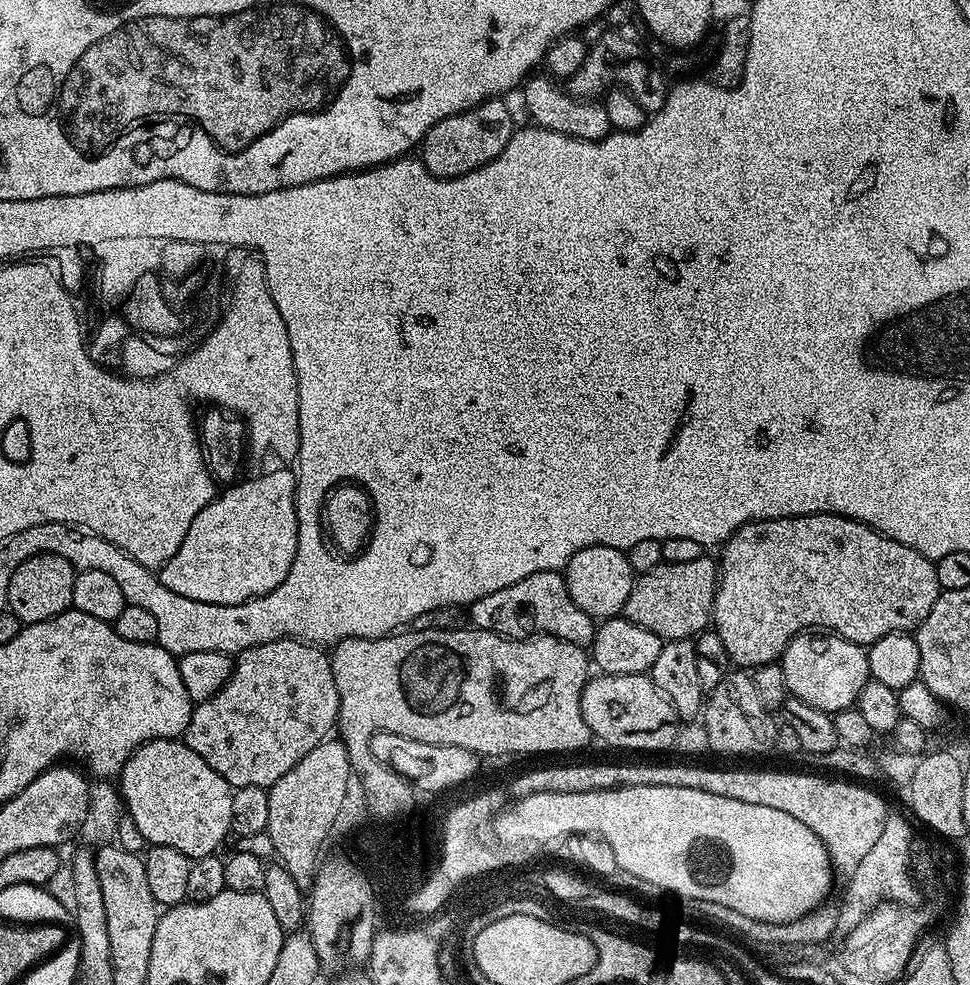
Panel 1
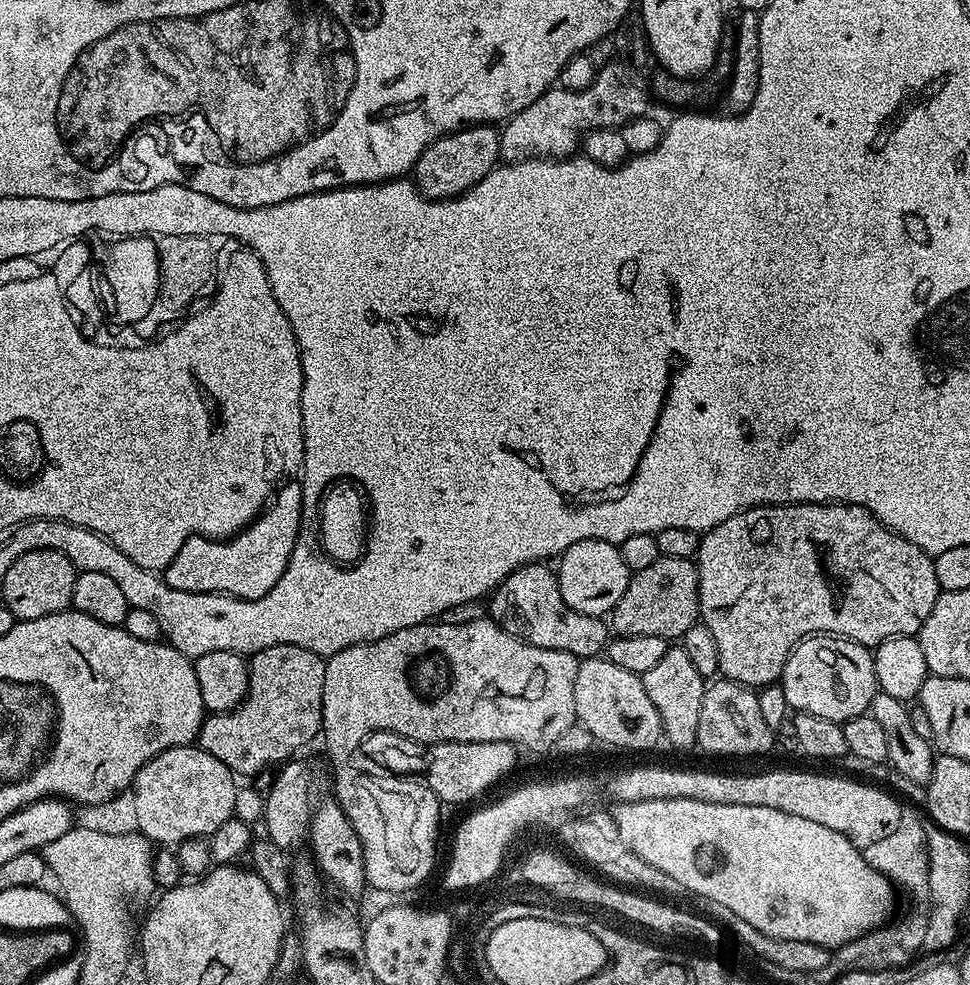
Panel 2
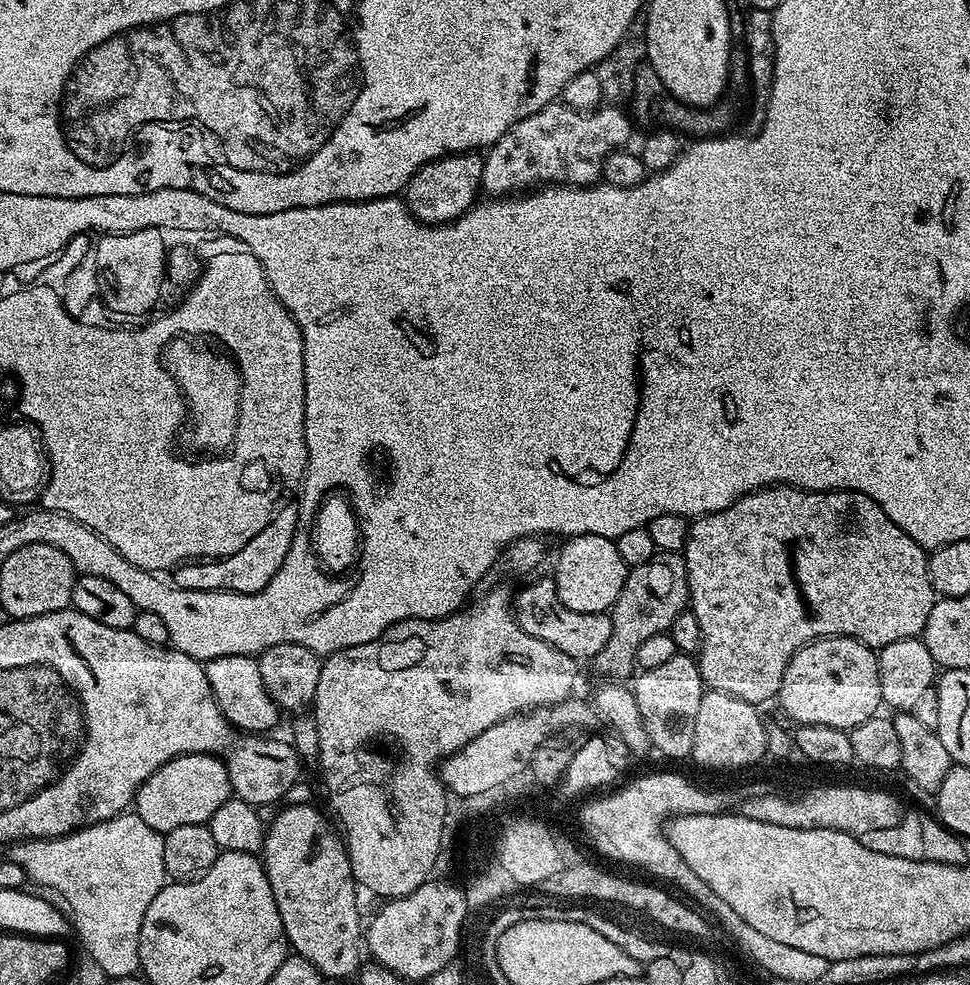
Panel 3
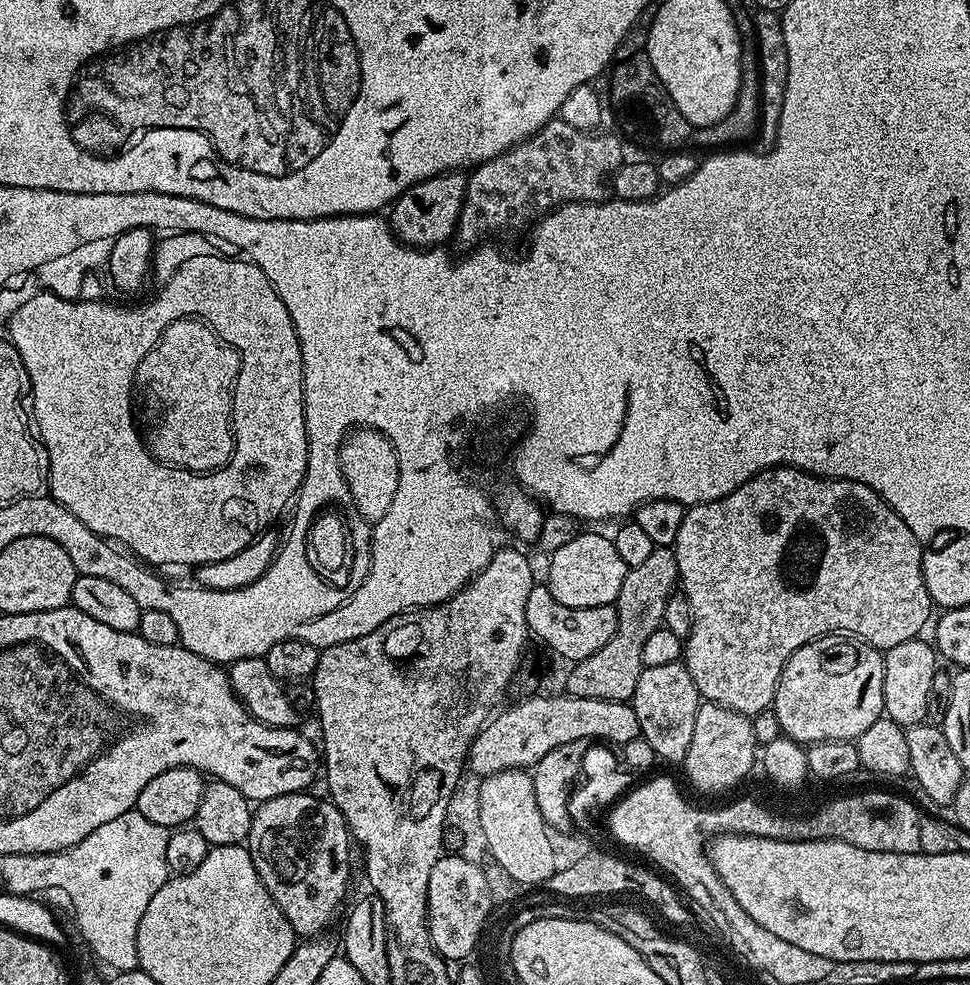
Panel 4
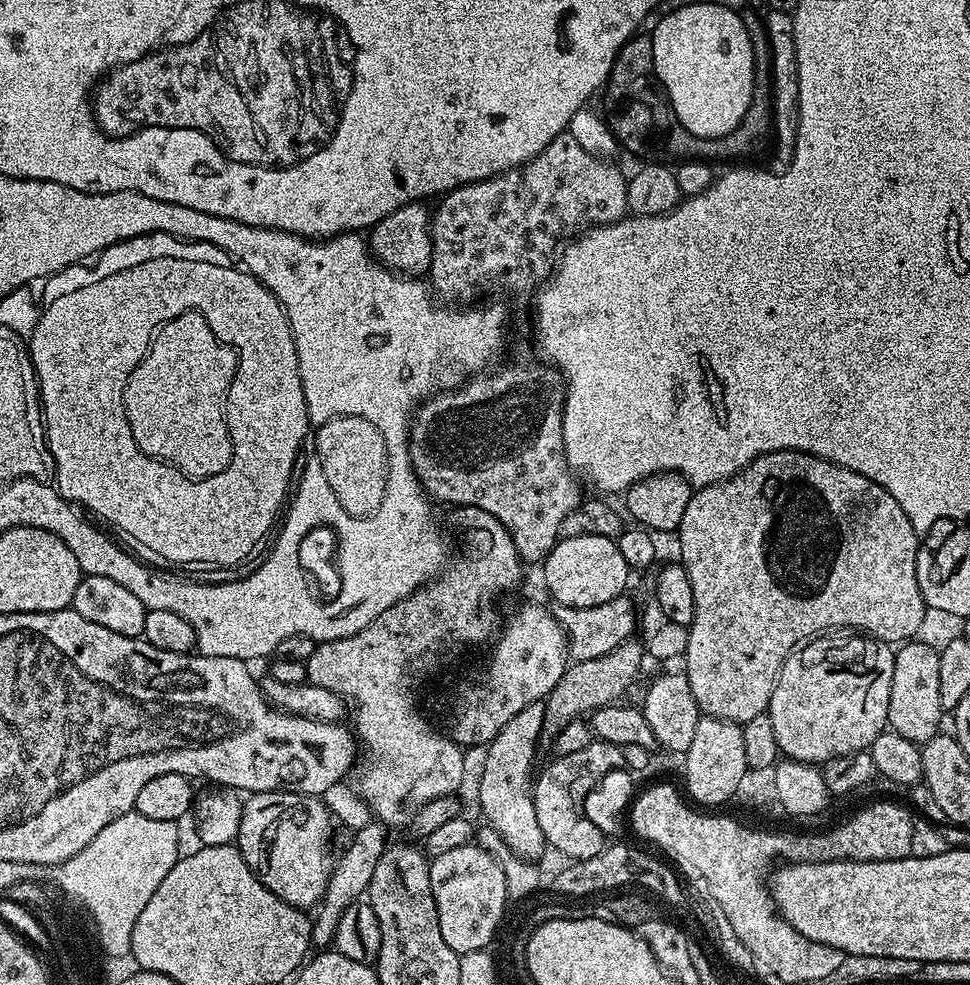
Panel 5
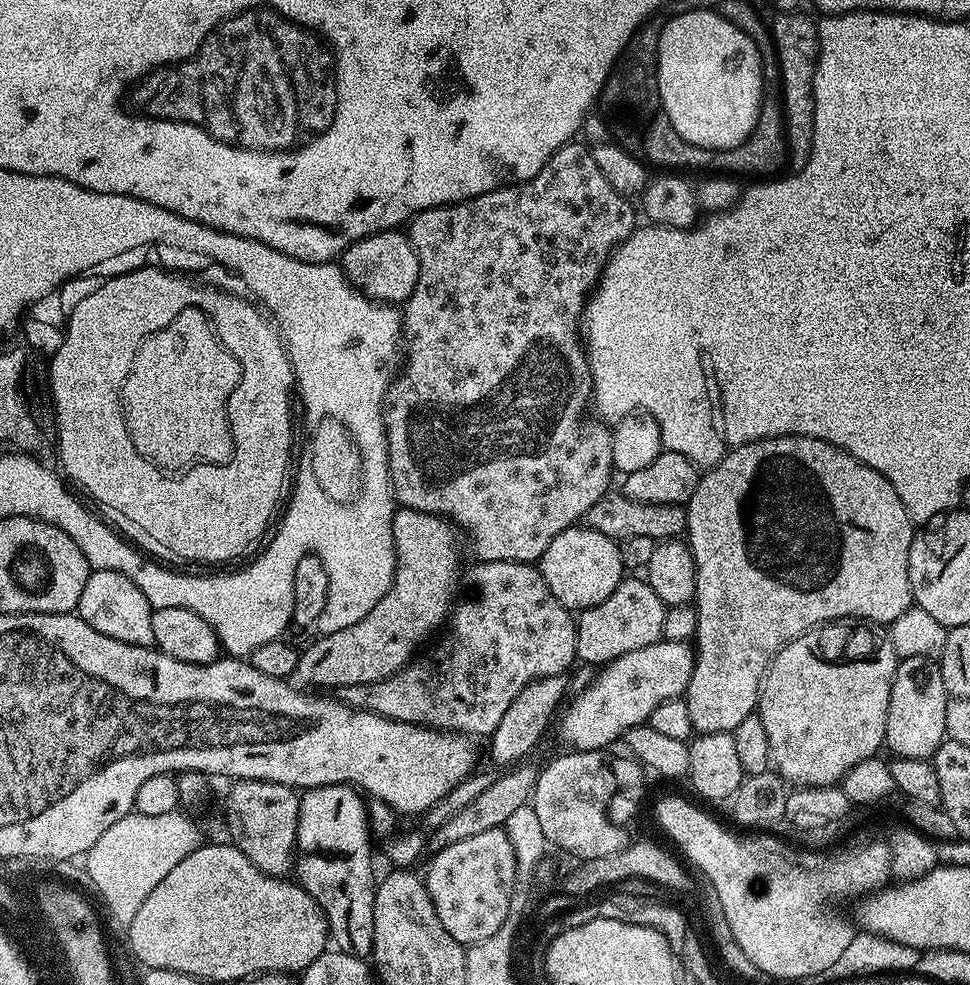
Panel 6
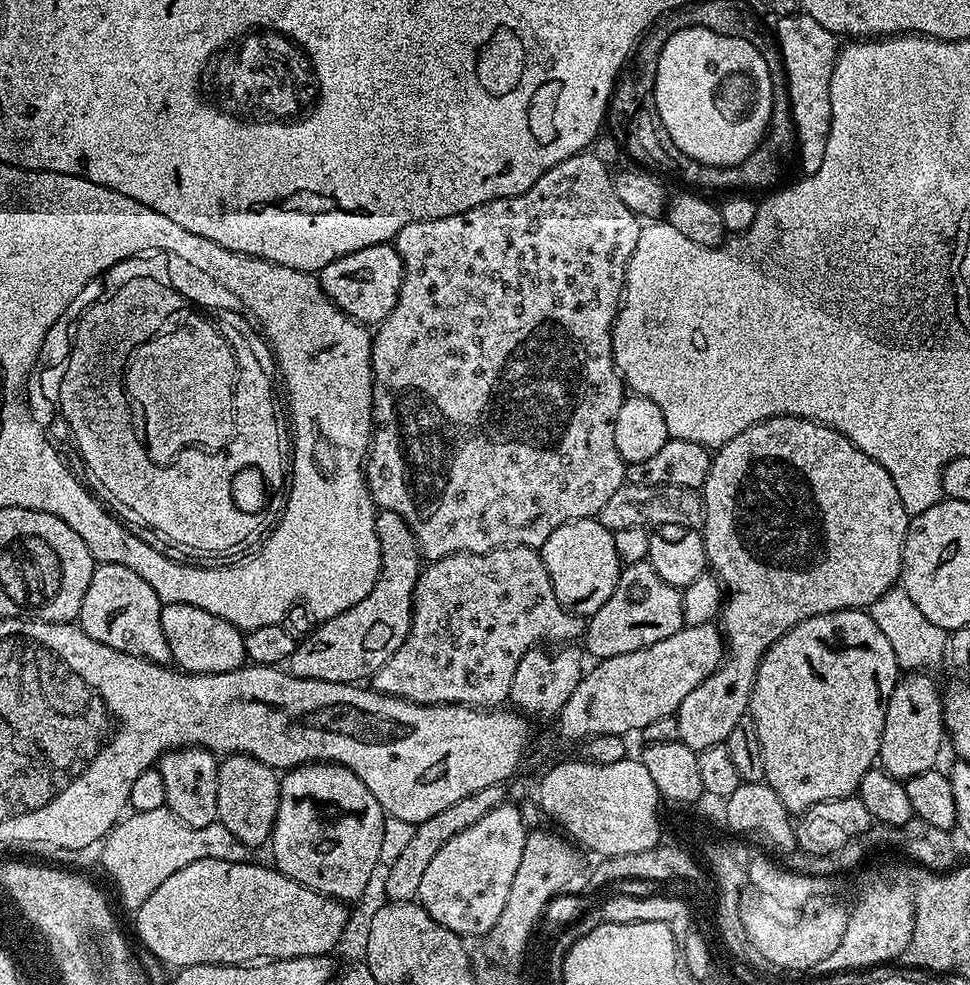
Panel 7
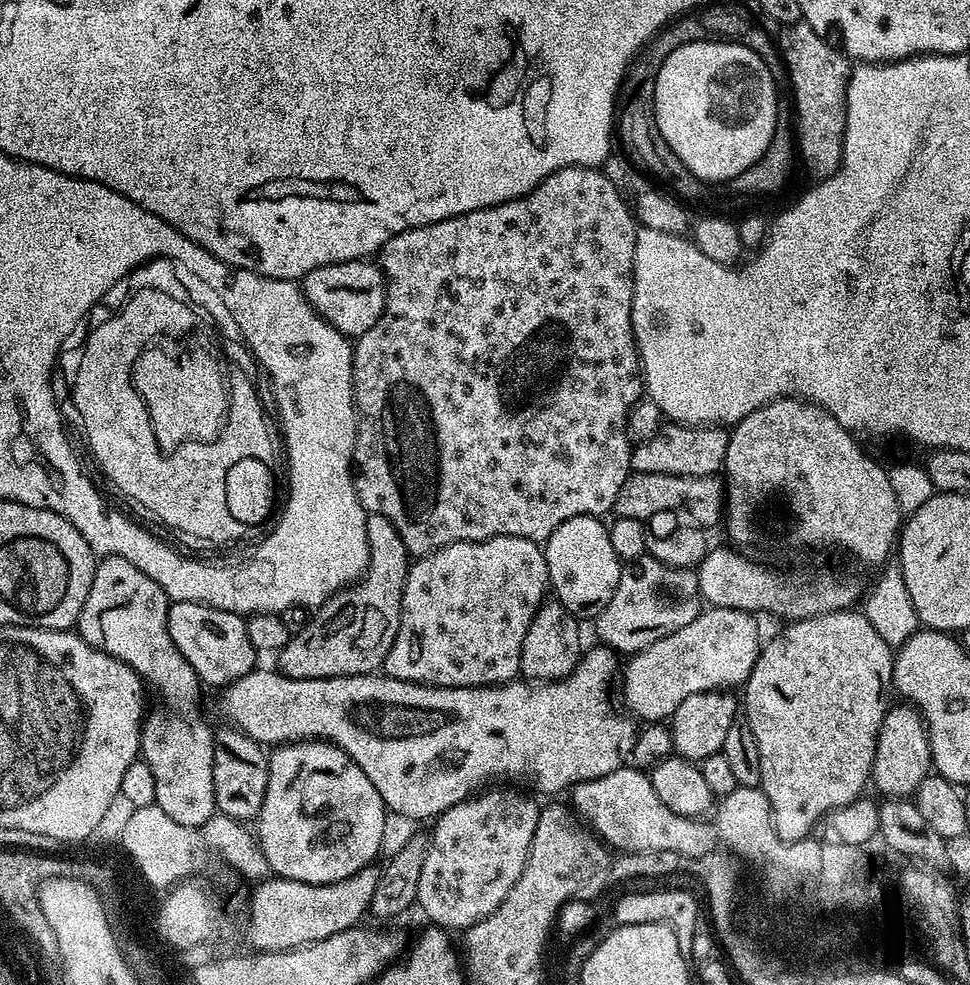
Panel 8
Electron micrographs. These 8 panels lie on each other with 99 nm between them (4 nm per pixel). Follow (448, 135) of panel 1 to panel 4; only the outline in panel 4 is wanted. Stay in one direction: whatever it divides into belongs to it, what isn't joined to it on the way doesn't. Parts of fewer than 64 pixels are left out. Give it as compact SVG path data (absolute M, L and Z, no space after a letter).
M463 171L441 172L438 176L431 176L414 186L410 186L397 198L396 203L391 205L390 223L392 233L399 238L400 243L408 245L410 248L426 249L447 245L447 240L453 239L456 231L456 223L460 220L460 211L466 198L466 188L468 186L468 176Z

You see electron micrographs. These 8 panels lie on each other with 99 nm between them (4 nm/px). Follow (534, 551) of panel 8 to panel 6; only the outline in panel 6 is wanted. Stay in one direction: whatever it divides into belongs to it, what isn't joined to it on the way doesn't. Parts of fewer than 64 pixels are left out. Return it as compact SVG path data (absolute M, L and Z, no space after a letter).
M486 560L473 563L473 565L473 568L468 572L468 581L465 584L463 581L462 584L462 592L464 588L464 600L457 599L450 609L450 615L446 621L448 633L425 656L420 654L409 660L399 672L395 672L387 680L366 682L365 684L351 684L350 686L342 686L335 689L335 699L342 701L346 706L350 706L351 708L361 708L362 710L373 712L379 716L385 716L391 720L401 720L407 724L423 724L430 728L438 728L445 732L454 732L469 738L477 738L476 736L488 738L491 737L492 732L498 726L498 722L502 722L502 718L506 715L506 710L510 710L514 698L518 698L518 694L522 694L522 690L527 684L534 682L538 678L567 673L567 668L570 667L569 669L571 669L577 663L576 616L569 609L564 608L562 602L558 602L558 598L554 598L554 594L550 594L550 586L546 586L544 575L540 572L539 567L535 563L523 564L522 562L514 562L513 560Z

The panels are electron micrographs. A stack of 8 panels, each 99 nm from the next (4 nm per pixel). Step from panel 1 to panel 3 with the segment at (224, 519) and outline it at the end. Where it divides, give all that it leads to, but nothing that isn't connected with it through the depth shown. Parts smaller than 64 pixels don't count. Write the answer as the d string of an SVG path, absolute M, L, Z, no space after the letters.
M283 505L267 526L259 531L242 550L230 556L191 561L177 567L173 573L175 576L172 577L173 585L199 592L260 592L269 584L270 579L278 572L278 567L286 560L290 543L293 542L294 530L297 528L298 512L297 505Z

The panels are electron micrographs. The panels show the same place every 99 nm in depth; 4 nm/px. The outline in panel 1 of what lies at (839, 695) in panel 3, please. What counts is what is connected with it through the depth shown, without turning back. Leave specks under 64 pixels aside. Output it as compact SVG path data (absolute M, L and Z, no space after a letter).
M805 630L795 636L778 663L786 674L784 687L787 695L829 714L853 707L862 686L866 686L870 678L868 653L861 645L820 630Z

